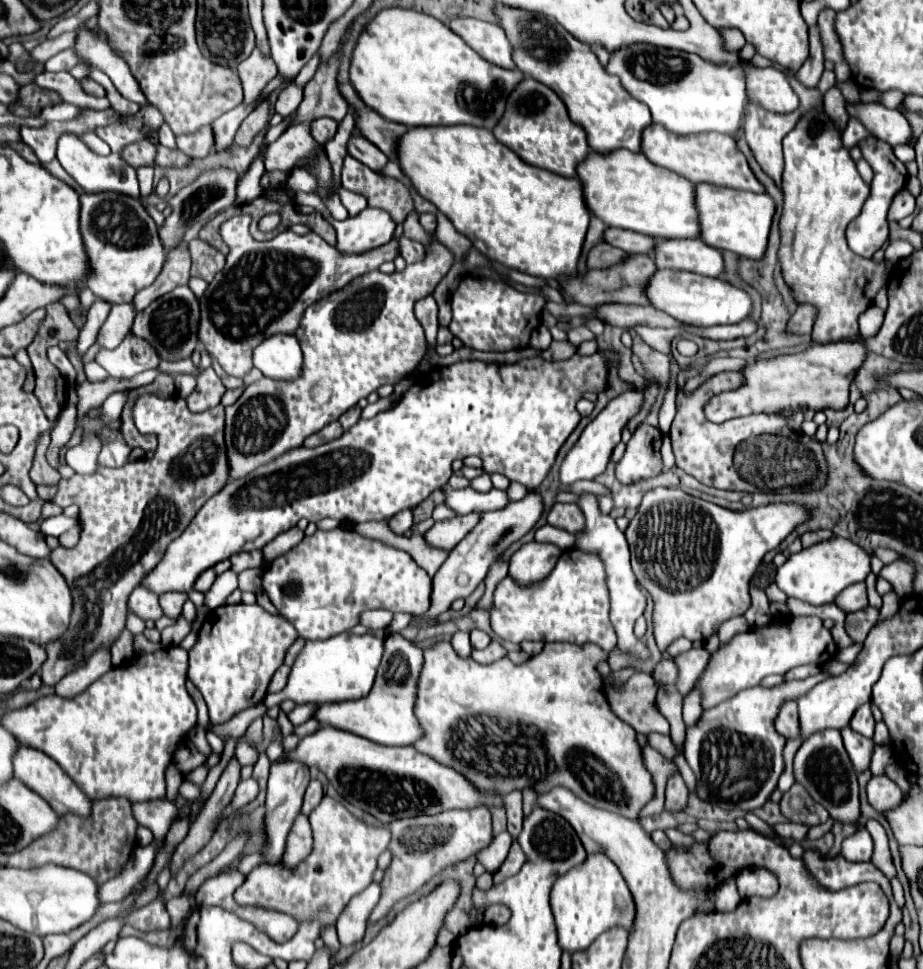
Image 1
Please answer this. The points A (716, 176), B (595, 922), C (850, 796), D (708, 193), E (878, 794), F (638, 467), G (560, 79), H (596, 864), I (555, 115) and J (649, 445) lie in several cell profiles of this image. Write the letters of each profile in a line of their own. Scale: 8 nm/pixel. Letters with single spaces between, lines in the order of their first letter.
A
B H
C
D
E
F J
G
I

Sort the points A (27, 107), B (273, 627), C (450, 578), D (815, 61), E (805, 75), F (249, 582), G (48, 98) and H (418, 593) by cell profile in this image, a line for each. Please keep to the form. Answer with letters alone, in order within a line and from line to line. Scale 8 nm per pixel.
A G
B
C
D E
F
H

